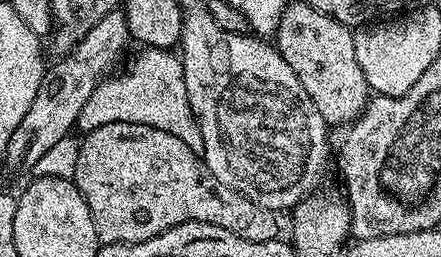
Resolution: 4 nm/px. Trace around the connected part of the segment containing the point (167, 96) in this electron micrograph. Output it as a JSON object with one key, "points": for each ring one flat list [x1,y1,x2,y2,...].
{"points":[[145,48,140,52,142,53,133,61,130,71,103,80,94,89,79,112,77,128,85,133,112,122,157,127,182,140,182,143,197,156,203,156,205,143,193,108,190,107,189,95,186,93,185,71,179,56,166,49]]}

